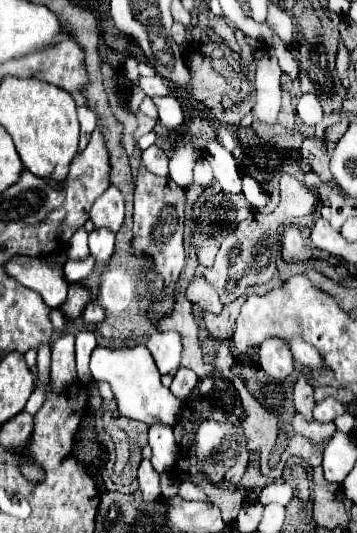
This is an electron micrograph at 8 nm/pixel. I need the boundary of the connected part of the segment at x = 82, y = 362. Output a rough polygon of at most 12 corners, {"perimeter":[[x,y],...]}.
{"perimeter":[[95,330],[77,334],[77,376],[91,384],[89,356],[97,346]]}

